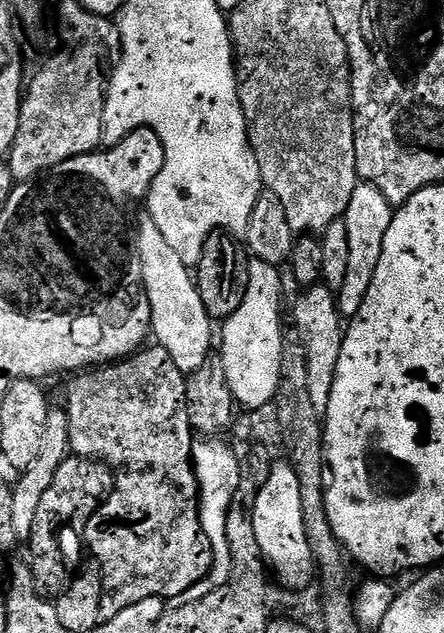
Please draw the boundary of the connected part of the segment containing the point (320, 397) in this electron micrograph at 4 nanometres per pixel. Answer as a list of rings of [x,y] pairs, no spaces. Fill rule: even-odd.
[[[324,283],[307,286],[304,294],[296,301],[296,310],[292,317],[294,327],[300,332],[302,343],[306,347],[306,368],[310,386],[310,395],[314,398],[314,411],[321,413],[328,409],[330,391],[334,387],[334,375],[338,371],[338,355],[342,355],[345,326],[342,324],[338,297]]]

